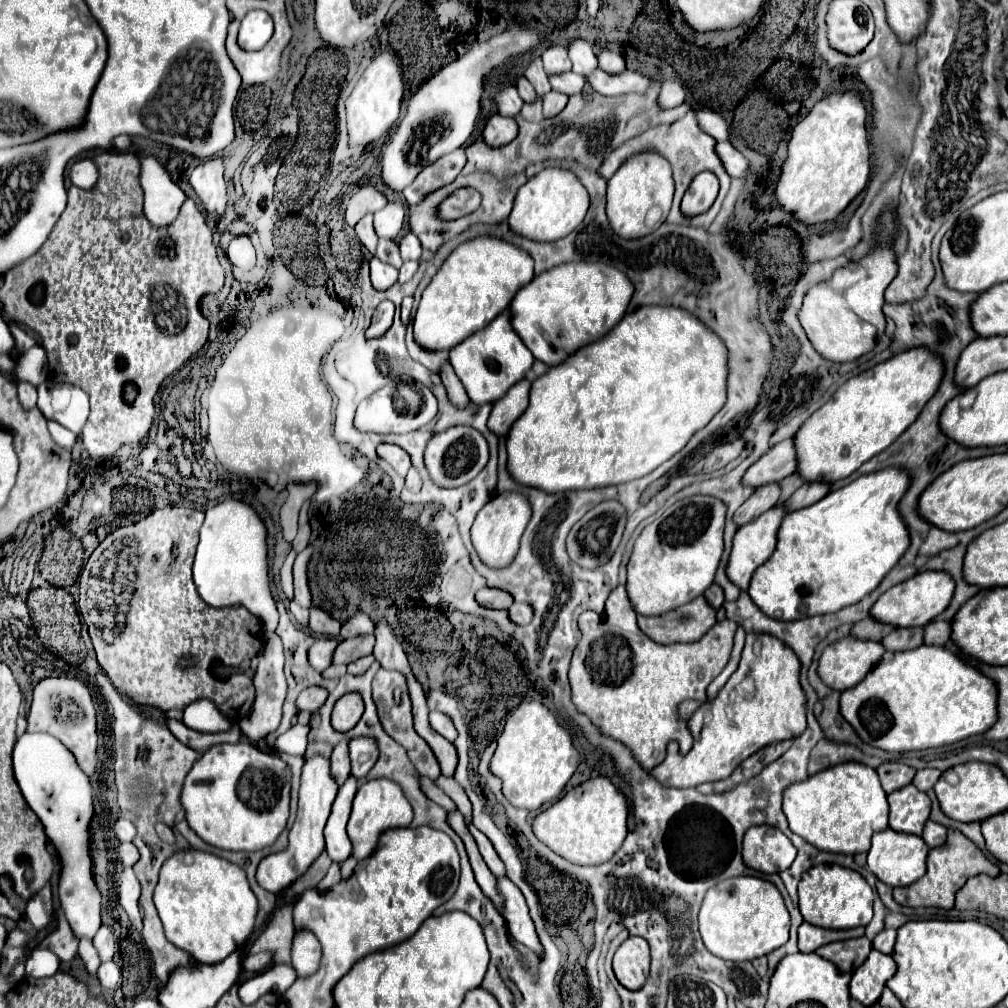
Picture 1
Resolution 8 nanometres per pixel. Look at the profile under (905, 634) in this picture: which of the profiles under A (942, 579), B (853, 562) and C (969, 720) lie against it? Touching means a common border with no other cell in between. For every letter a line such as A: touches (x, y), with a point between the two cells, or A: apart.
A: touches (908, 627)
B: apart
C: touches (903, 650)

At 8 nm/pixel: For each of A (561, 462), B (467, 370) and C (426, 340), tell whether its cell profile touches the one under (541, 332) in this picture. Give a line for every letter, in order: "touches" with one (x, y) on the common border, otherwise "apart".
A: touches (588, 344)
B: touches (518, 335)
C: touches (519, 290)

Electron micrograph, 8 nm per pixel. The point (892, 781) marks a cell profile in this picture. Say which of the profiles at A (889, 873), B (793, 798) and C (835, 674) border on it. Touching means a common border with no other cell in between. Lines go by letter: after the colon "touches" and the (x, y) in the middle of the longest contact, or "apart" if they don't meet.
A: apart
B: touches (880, 782)
C: apart

